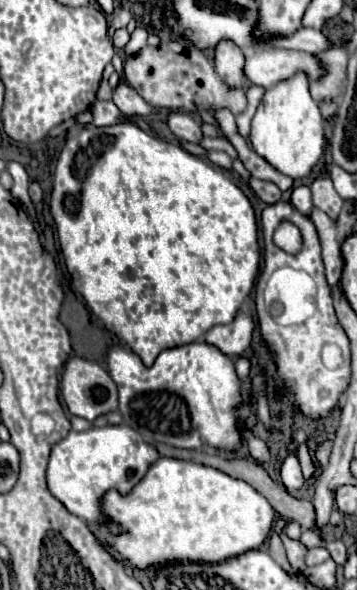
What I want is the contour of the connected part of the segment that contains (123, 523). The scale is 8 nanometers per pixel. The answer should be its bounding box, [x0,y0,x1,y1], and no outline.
[103,456,277,568]

